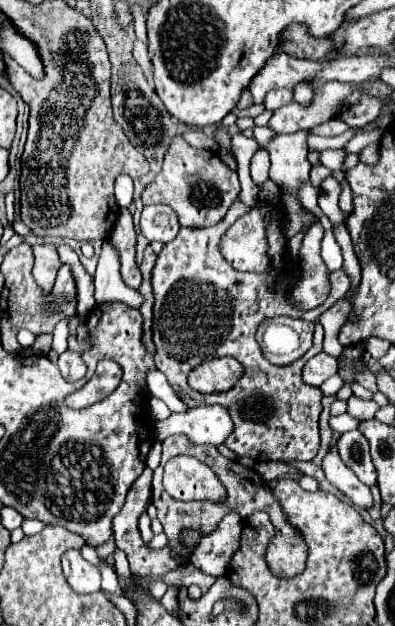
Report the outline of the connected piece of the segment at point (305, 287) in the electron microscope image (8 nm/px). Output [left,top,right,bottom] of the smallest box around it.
[291,222,329,310]

